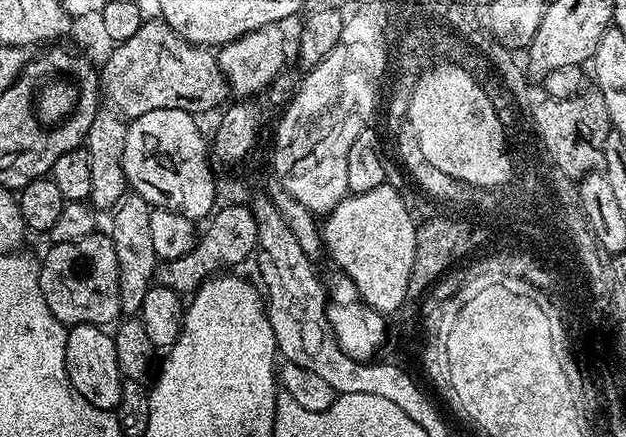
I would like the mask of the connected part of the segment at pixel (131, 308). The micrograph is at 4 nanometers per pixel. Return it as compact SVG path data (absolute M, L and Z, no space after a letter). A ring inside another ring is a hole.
M128 192L115 206L111 217L109 236L117 251L117 267L119 268L119 307L124 314L135 315L142 310L147 291L153 284L157 273L155 244L149 228L149 215L152 204L140 193Z

